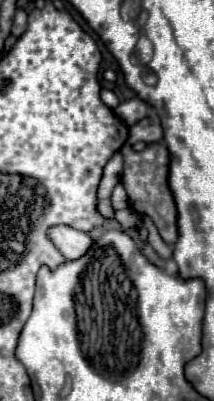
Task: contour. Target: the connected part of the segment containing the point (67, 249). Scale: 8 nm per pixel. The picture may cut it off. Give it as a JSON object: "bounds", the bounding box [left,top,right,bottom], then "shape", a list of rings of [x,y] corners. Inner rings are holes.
{"bounds":[48,226,94,260],"shape":[[[54,226],[48,232],[50,240],[56,244],[56,248],[64,254],[66,260],[78,260],[78,256],[86,254],[86,248],[94,244],[94,240],[80,230],[74,230],[70,226]]]}

